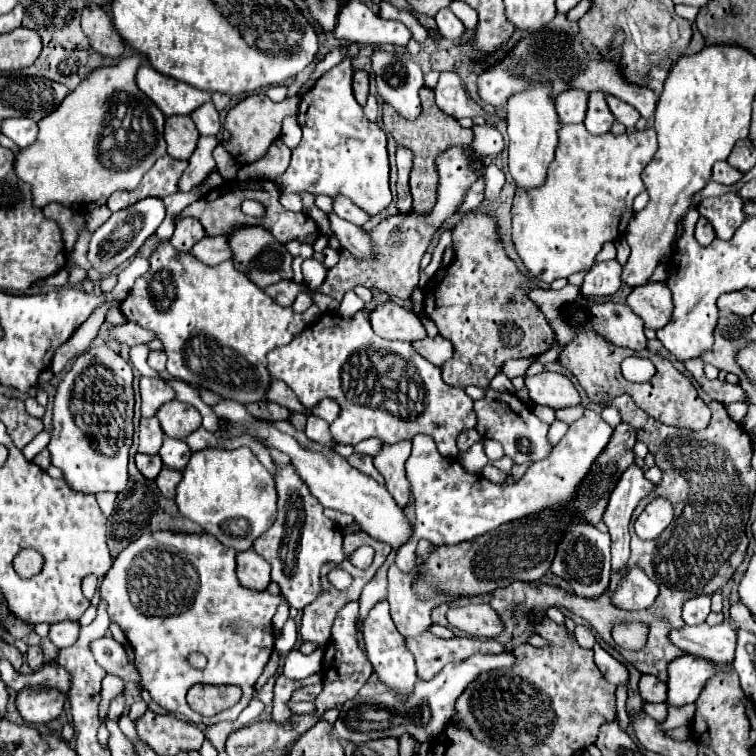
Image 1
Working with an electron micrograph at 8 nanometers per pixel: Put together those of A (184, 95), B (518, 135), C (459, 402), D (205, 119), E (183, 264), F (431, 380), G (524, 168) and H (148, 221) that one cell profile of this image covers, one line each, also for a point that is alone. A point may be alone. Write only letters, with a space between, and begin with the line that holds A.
A
B G
C F
D
E
H

